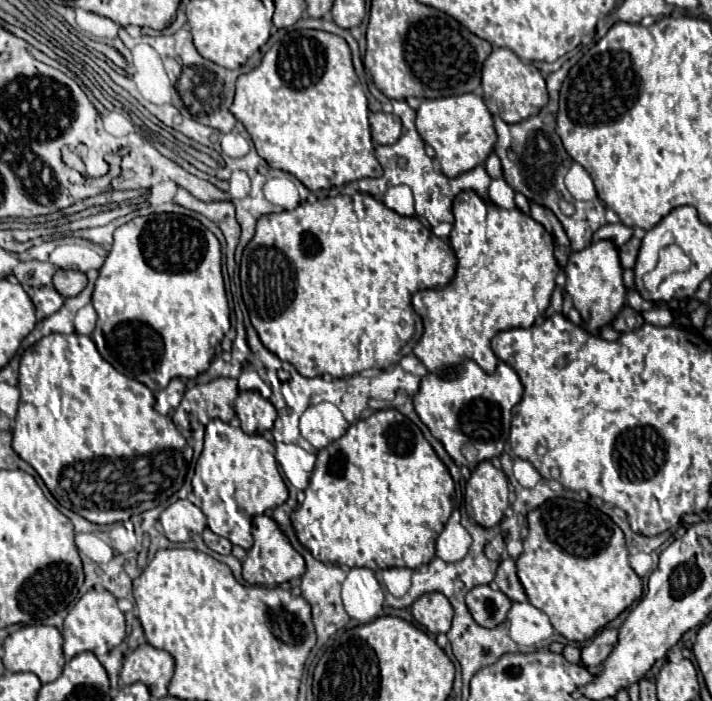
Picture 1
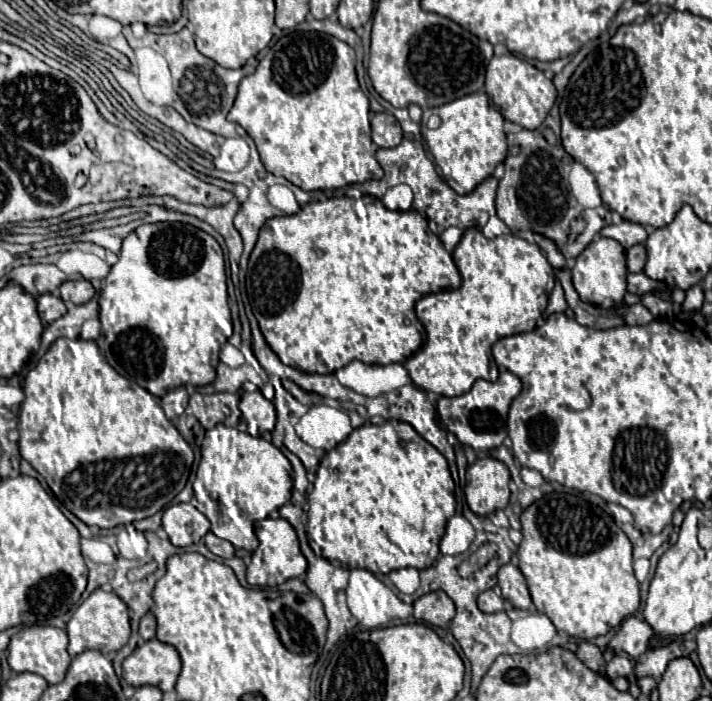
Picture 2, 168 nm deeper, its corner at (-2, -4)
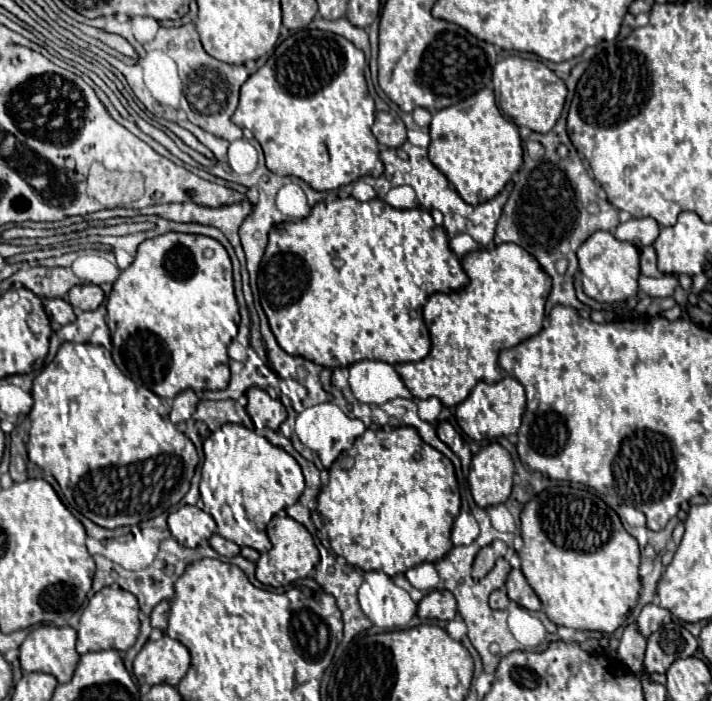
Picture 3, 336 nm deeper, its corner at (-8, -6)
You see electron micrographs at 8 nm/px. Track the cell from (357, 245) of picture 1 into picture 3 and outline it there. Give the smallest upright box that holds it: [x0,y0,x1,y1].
[259,197,469,369]

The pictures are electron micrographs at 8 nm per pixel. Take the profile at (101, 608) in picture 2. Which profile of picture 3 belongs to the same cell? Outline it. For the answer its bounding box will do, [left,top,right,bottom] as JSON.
[77,587,139,655]

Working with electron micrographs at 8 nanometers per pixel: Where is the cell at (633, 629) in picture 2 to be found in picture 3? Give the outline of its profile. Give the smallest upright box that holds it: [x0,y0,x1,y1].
[637,603,671,637]

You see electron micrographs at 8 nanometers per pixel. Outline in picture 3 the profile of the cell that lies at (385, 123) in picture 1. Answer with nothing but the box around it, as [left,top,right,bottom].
[373,113,407,147]

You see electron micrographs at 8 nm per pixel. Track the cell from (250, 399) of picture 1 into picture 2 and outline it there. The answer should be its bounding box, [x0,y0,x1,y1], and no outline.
[239,391,277,437]

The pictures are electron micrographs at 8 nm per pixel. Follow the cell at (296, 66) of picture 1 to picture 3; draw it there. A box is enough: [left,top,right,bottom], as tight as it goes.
[233,29,383,191]

